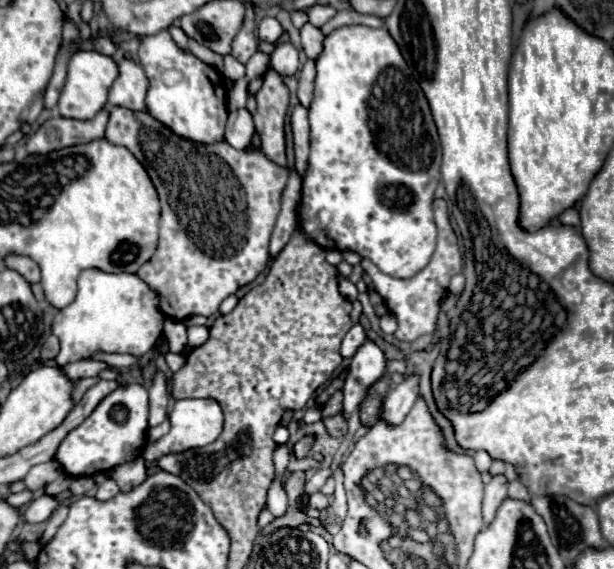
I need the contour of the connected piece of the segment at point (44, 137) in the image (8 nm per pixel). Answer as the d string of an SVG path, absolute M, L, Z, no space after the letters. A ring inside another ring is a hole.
M100 110L90 120L54 116L54 118L46 120L38 128L38 132L34 132L28 138L26 150L30 154L48 154L52 150L62 150L66 146L84 144L94 138L102 138L106 122L108 122L108 110Z

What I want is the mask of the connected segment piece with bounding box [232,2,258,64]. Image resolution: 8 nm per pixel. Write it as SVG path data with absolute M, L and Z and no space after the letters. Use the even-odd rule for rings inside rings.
M246 2L246 18L244 18L244 24L240 28L240 32L236 34L234 42L232 42L232 56L246 64L248 58L258 50L258 38L254 34L254 28L256 28L256 20L254 20L254 8L250 2Z

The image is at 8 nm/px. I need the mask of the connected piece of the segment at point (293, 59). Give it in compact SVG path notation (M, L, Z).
M280 42L276 44L276 50L272 52L272 62L270 66L282 74L282 76L292 76L298 70L298 50L294 48L292 42Z

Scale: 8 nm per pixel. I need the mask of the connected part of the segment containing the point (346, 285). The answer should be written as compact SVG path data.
M338 274L338 290L340 290L342 296L346 296L348 300L356 300L356 296L358 296L356 286L354 286L346 276L342 276L342 274Z

